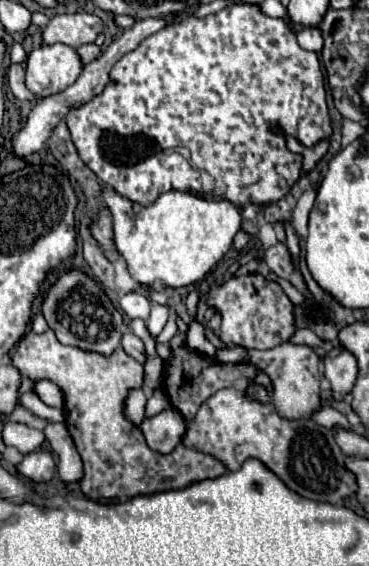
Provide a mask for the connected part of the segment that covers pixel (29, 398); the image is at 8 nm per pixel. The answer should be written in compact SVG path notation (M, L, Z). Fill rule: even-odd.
M25 392L25 394L19 398L19 402L21 402L23 408L27 408L31 414L43 418L45 422L47 422L47 420L55 420L55 422L63 422L63 420L65 420L63 410L51 408L51 406L47 406L47 404L43 404L43 402L37 398L35 392Z

